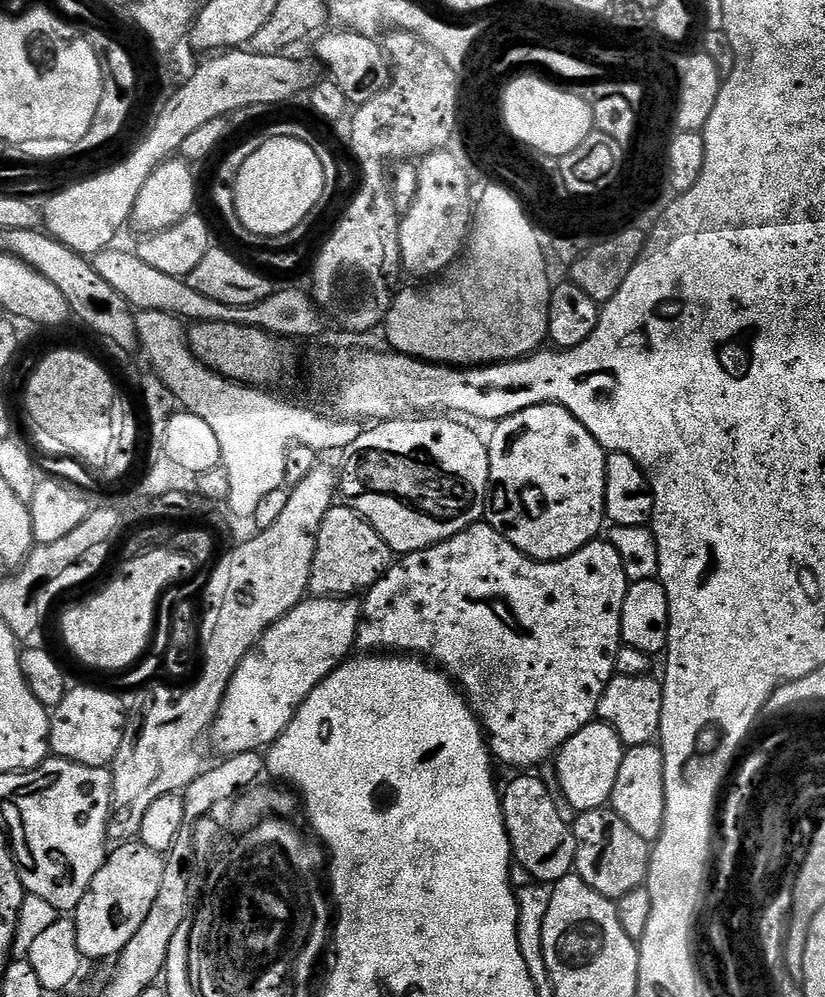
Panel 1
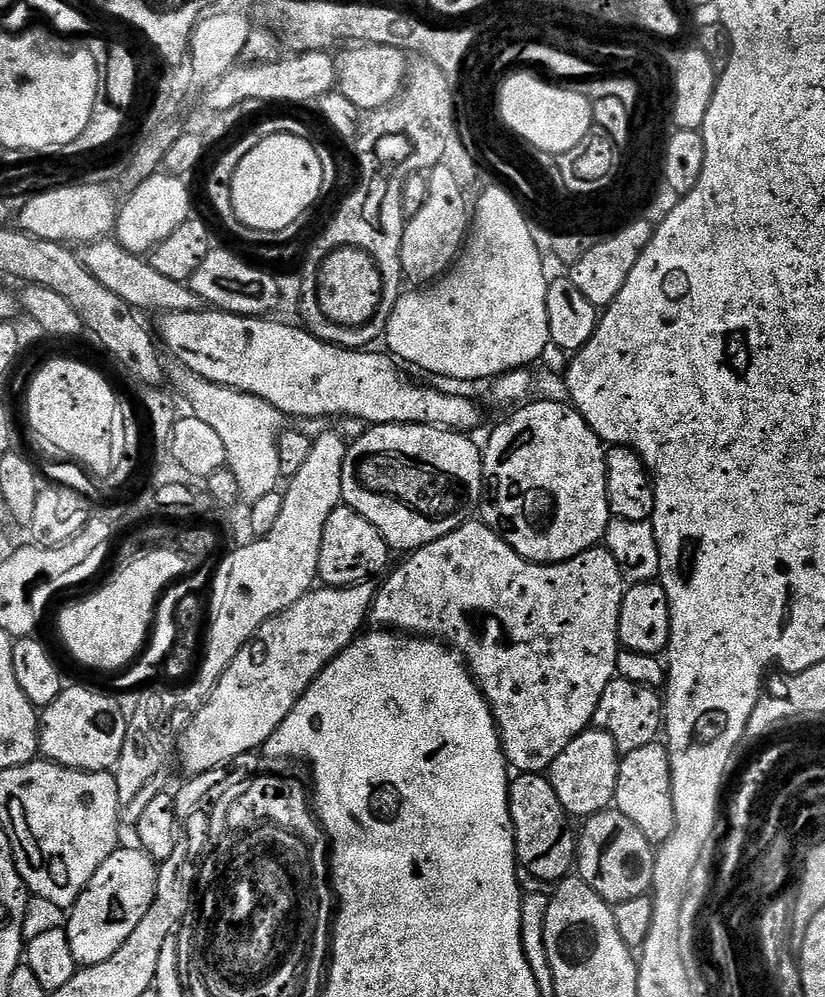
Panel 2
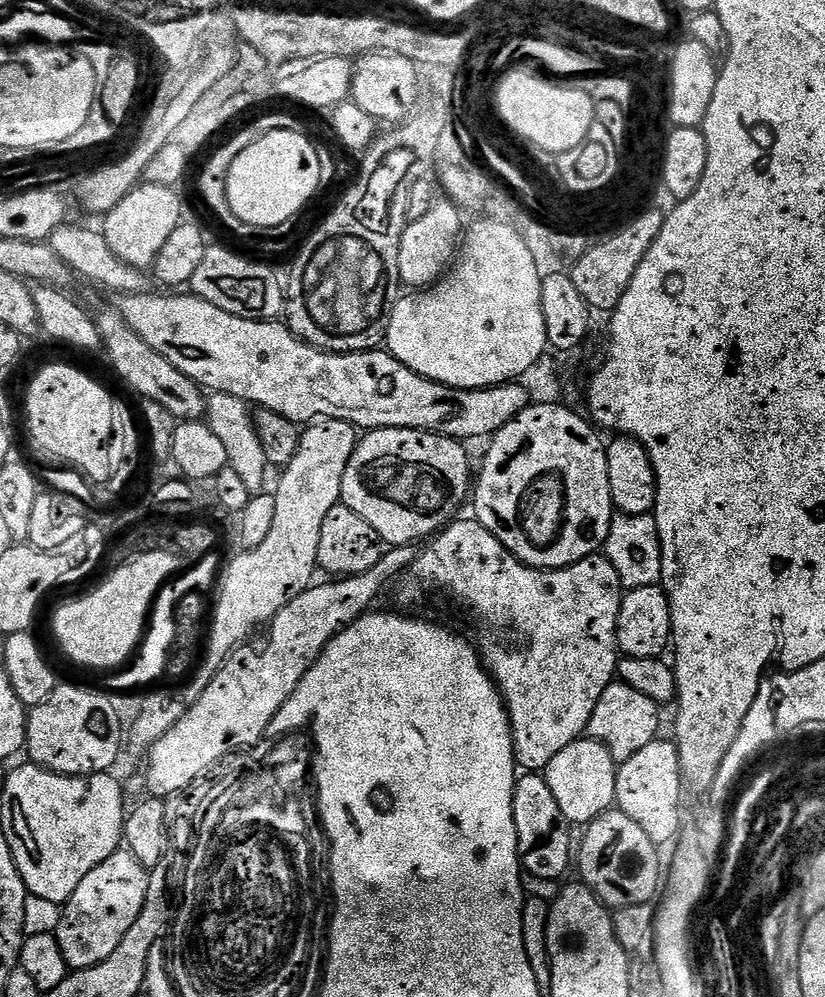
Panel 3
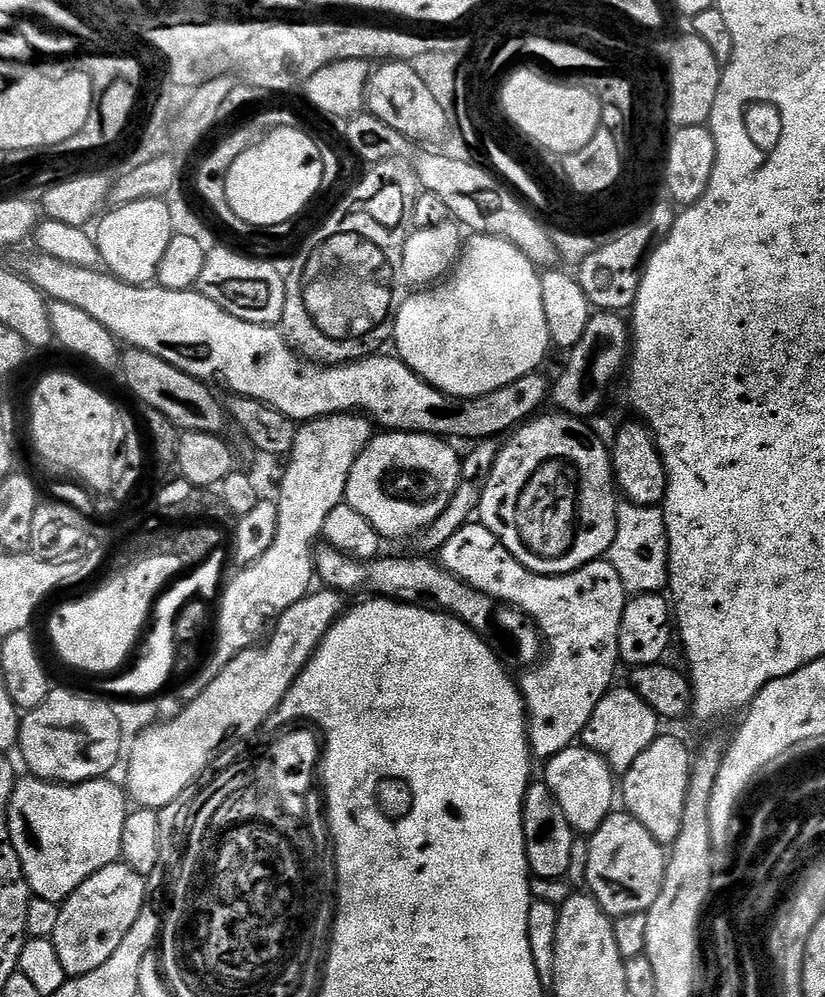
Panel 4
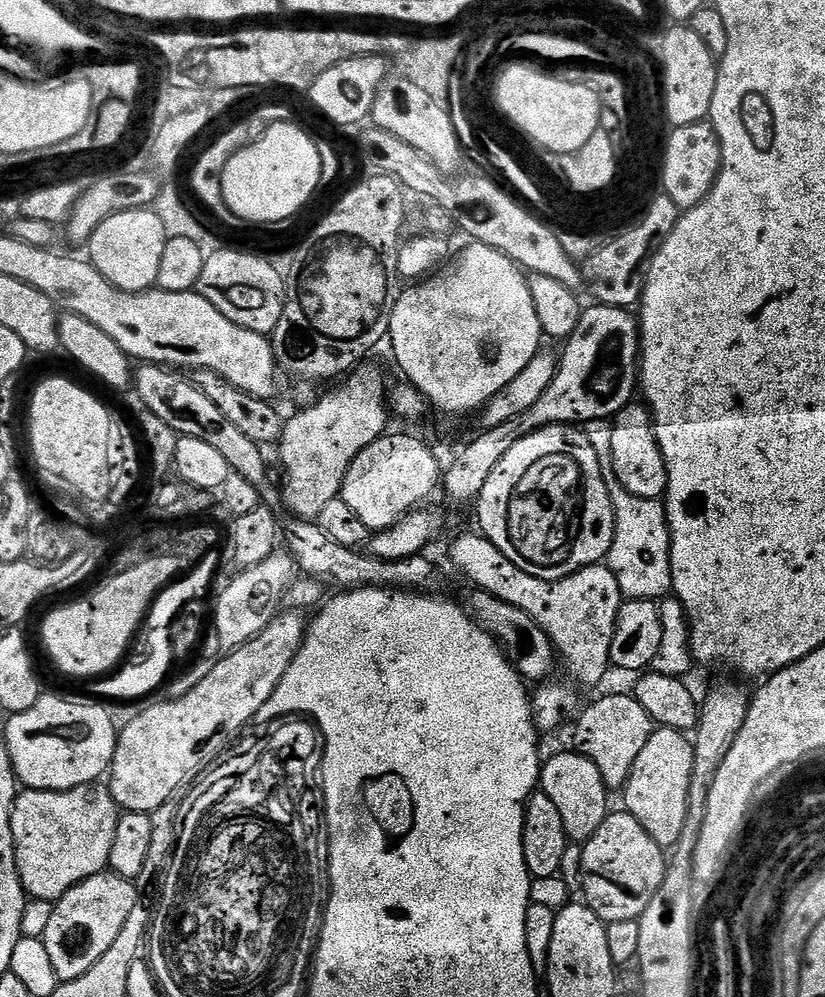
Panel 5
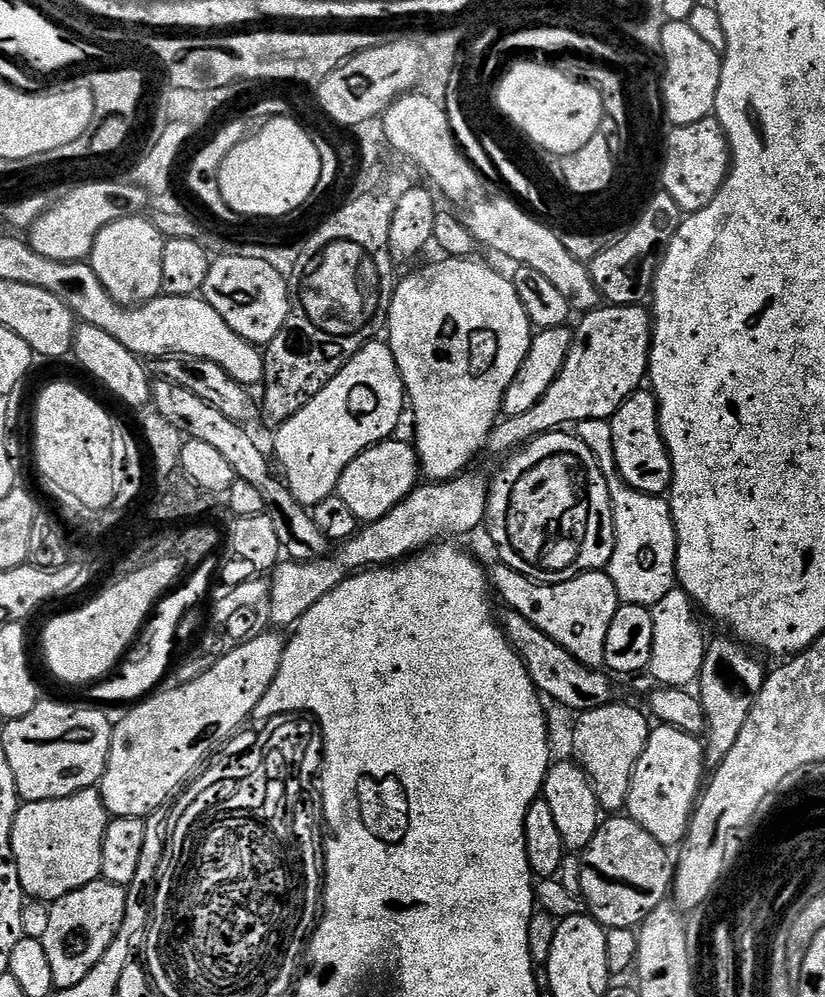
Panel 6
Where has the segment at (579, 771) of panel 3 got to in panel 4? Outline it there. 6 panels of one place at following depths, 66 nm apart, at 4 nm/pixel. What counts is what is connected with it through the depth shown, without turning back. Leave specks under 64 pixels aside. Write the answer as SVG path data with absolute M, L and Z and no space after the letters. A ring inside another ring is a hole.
M573 746L552 756L543 765L543 783L558 798L558 806L562 806L562 814L566 814L566 822L570 822L573 833L591 834L606 822L618 804L618 780L612 767L598 754L594 754L583 746Z

